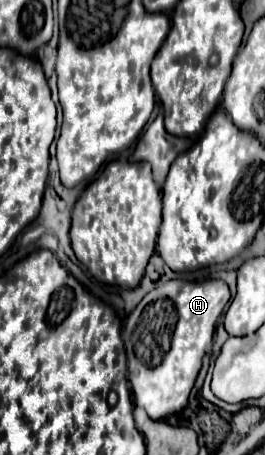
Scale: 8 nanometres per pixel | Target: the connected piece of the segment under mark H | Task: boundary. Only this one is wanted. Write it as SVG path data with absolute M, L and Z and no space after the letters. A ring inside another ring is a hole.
M171 280L151 290L129 314L121 333L127 357L127 378L131 384L134 405L143 408L151 416L151 420L161 420L165 416L181 412L187 406L191 388L201 370L201 360L213 340L215 322L227 302L229 288L223 280ZM141 362L157 368L145 368L141 366Z

